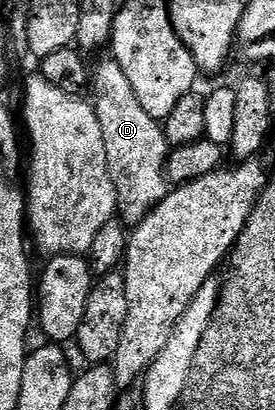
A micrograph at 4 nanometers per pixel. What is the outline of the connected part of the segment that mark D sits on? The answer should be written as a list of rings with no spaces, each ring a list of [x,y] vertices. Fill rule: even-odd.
[[[112,58],[99,64],[92,74],[92,92],[97,120],[104,133],[106,165],[117,192],[119,217],[128,226],[137,226],[170,191],[166,160],[170,147],[158,121],[141,106],[132,82]]]

